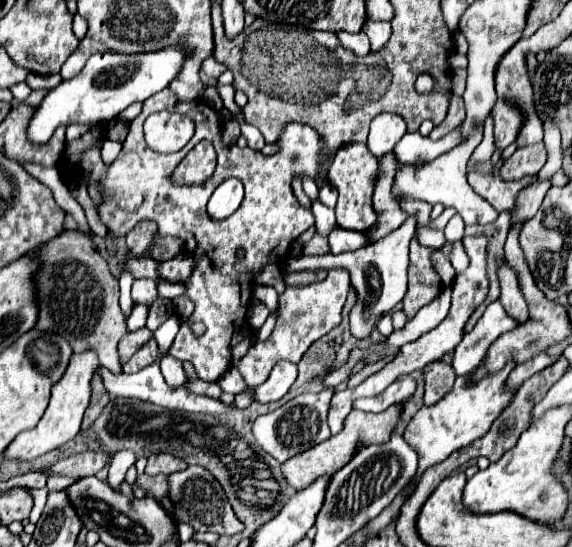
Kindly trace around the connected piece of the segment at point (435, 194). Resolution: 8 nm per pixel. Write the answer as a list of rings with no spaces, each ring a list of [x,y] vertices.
[[[481,123],[475,125],[473,133],[469,135],[469,139],[455,147],[453,151],[433,159],[431,163],[423,165],[421,169],[419,167],[413,167],[413,165],[401,165],[397,163],[397,175],[395,175],[395,183],[393,183],[393,195],[399,199],[403,195],[411,195],[415,199],[421,199],[421,201],[427,201],[431,205],[437,205],[441,203],[443,207],[453,207],[461,219],[463,219],[466,225],[478,223],[480,225],[486,225],[493,223],[497,219],[497,211],[485,203],[485,199],[481,199],[477,193],[473,193],[473,189],[469,187],[465,175],[467,175],[467,161],[471,157],[471,153],[475,151],[475,147],[481,143],[483,139],[483,127]]]

